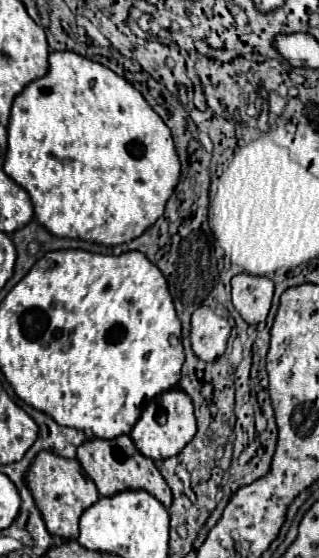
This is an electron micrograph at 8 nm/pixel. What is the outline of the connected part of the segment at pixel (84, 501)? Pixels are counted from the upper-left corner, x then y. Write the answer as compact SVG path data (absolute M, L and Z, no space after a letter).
M39 452L27 472L27 486L45 520L49 534L63 540L77 540L81 514L99 500L93 480L85 474L77 460L65 460L55 452Z

